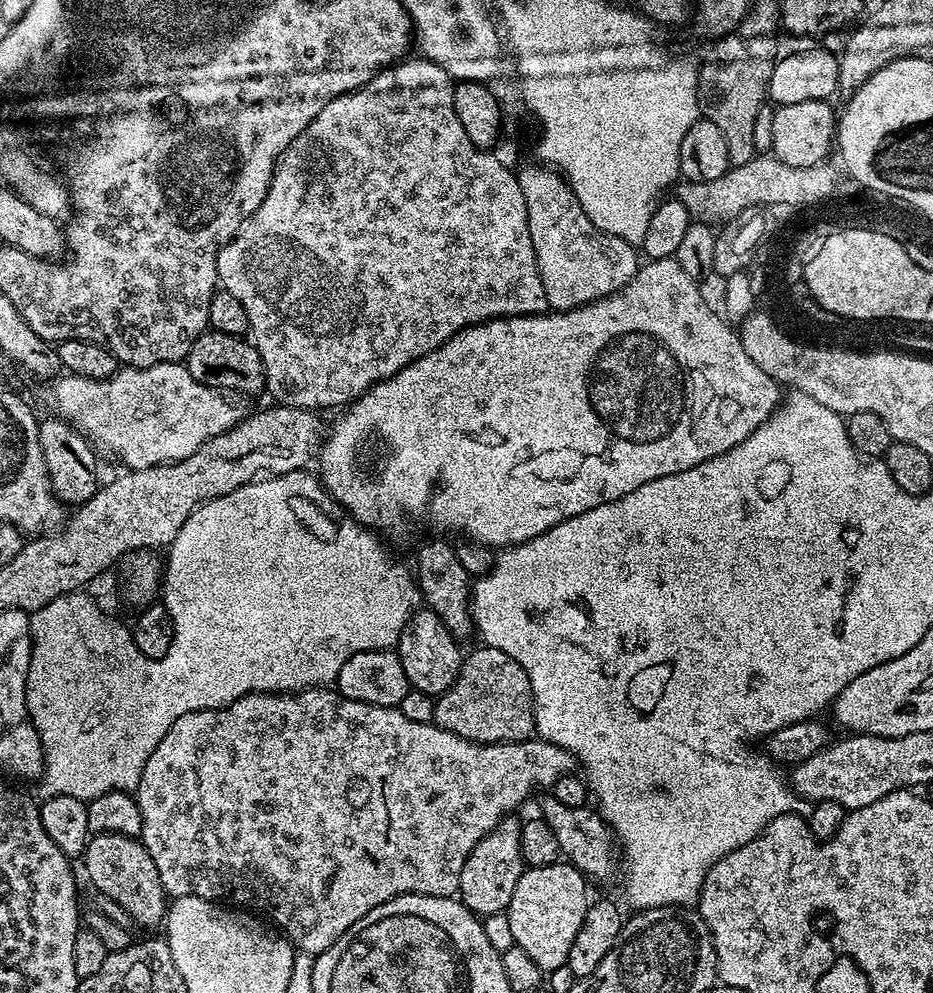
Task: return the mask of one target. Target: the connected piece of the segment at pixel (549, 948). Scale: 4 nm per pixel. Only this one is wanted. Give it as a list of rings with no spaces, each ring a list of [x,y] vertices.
[[[567,862],[528,868],[518,878],[514,898],[510,898],[506,909],[511,943],[526,950],[546,974],[568,963],[570,946],[582,926],[582,918],[586,918],[590,903],[587,886],[584,873]]]

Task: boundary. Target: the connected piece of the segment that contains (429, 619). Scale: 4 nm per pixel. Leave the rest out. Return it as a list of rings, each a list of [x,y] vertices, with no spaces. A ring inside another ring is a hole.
[[[424,606],[413,612],[406,622],[394,651],[402,662],[402,670],[406,670],[409,685],[417,692],[435,698],[450,690],[458,678],[462,659],[459,646],[451,630],[443,624],[442,618]]]

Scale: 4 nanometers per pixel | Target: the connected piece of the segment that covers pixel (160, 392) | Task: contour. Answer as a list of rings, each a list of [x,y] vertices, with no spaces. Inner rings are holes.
[[[183,363],[149,368],[124,366],[105,380],[60,374],[51,384],[52,400],[60,411],[57,413],[87,436],[97,453],[105,452],[121,460],[128,470],[190,458],[202,442],[218,438],[218,434],[230,430],[246,416],[242,405],[232,405],[219,388],[198,382]]]

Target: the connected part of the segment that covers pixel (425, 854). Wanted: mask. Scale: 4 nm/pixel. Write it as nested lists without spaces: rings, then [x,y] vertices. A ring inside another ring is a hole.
[[[328,686],[305,688],[302,692],[251,692],[225,708],[182,714],[182,718],[166,730],[166,738],[162,738],[162,742],[154,746],[154,754],[146,758],[146,770],[142,770],[142,778],[134,793],[142,814],[138,839],[150,858],[154,858],[158,878],[162,878],[162,886],[169,897],[197,896],[251,910],[271,921],[297,953],[315,958],[330,950],[330,946],[334,946],[334,942],[338,942],[338,938],[342,938],[358,918],[370,914],[370,910],[396,896],[455,897],[460,891],[462,866],[466,866],[470,850],[474,850],[474,846],[478,846],[478,842],[482,842],[500,820],[515,813],[515,808],[535,788],[550,790],[558,778],[573,775],[577,768],[578,761],[570,750],[539,738],[519,740],[516,744],[470,742],[458,734],[450,734],[450,730],[442,730],[434,722],[414,722],[414,718],[406,718],[399,708],[354,702]]]

